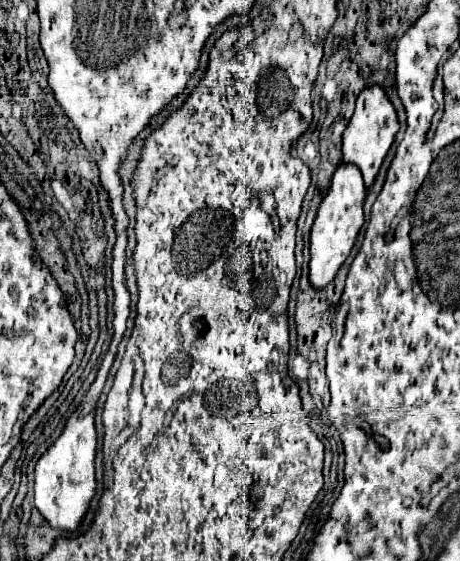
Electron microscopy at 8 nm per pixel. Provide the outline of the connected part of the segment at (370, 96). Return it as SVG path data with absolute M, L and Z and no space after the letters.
M370 85L370 87L362 89L356 99L354 115L342 135L342 155L344 155L344 163L358 165L366 187L370 187L374 183L374 177L376 177L396 133L398 133L398 115L394 111L392 103L388 101L384 89L380 85Z

